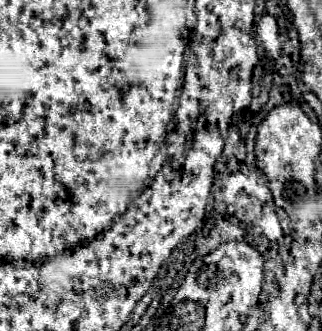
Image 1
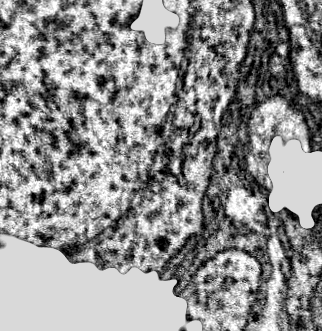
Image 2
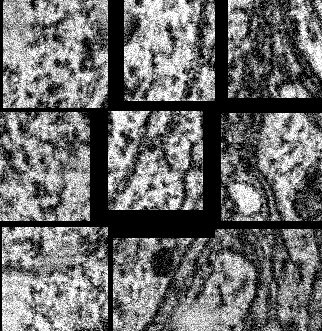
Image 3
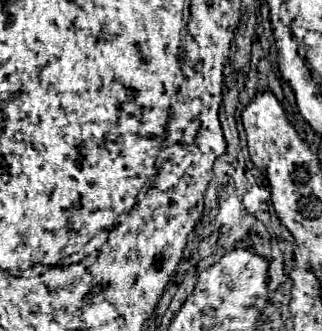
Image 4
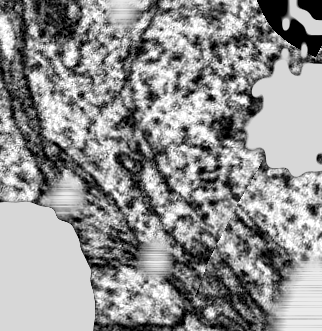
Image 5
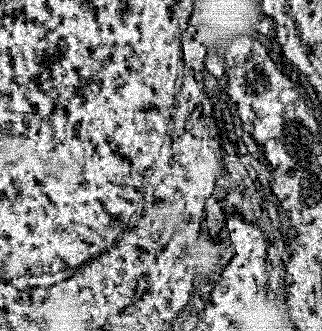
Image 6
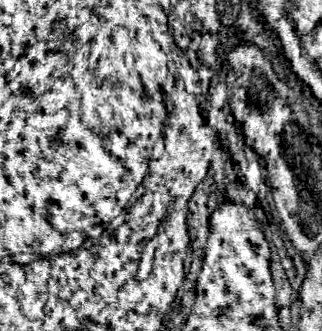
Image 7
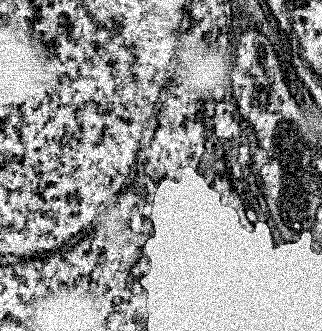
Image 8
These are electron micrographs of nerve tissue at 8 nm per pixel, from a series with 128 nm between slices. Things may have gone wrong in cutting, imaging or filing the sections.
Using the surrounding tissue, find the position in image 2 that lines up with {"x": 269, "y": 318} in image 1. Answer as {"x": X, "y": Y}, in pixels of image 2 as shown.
{"x": 269, "y": 320}

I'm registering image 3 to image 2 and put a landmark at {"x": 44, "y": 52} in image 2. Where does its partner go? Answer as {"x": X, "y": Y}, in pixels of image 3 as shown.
{"x": 62, "y": 49}

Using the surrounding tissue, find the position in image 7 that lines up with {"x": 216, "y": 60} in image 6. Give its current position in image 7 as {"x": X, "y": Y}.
{"x": 220, "y": 86}

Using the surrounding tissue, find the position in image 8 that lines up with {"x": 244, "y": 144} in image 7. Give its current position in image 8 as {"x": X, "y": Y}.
{"x": 239, "y": 145}

